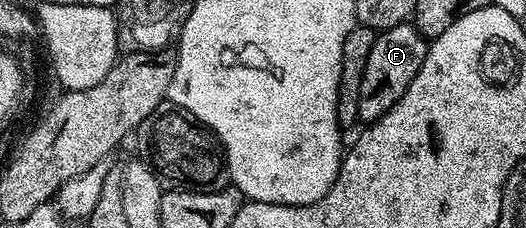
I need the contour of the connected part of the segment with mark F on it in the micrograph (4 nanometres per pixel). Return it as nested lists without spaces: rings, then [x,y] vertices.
[[[405,21],[387,27],[379,32],[374,41],[374,49],[370,49],[370,57],[366,61],[366,73],[362,73],[362,89],[358,89],[357,120],[367,125],[381,119],[406,93],[410,81],[414,81],[414,73],[422,69],[422,61],[426,61],[429,40],[425,39],[411,22]]]

